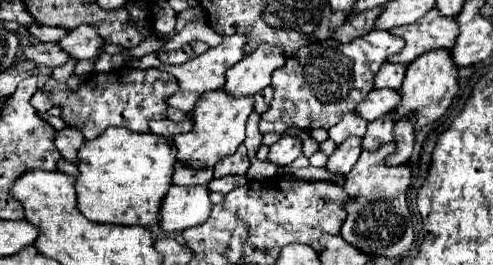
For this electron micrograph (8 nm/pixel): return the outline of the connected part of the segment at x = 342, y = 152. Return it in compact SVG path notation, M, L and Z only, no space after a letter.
M353 136L353 138L347 138L343 144L339 144L335 148L335 152L329 156L325 168L333 174L349 174L349 170L355 166L357 158L361 154L361 138L359 136Z

